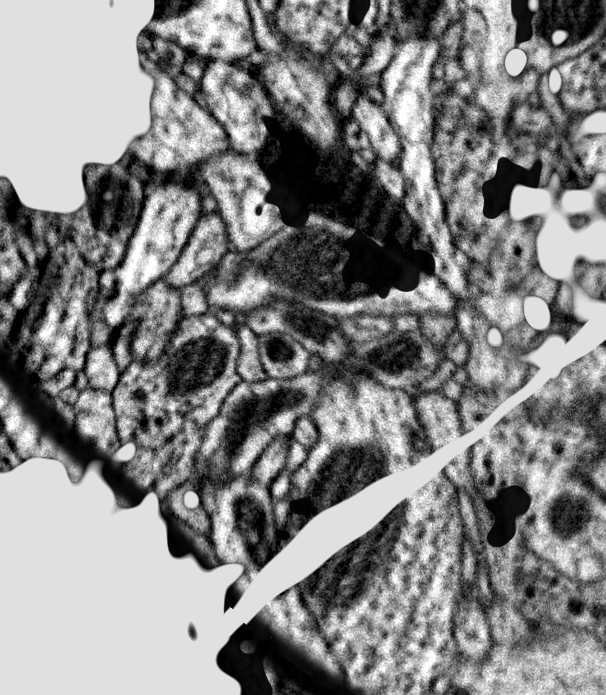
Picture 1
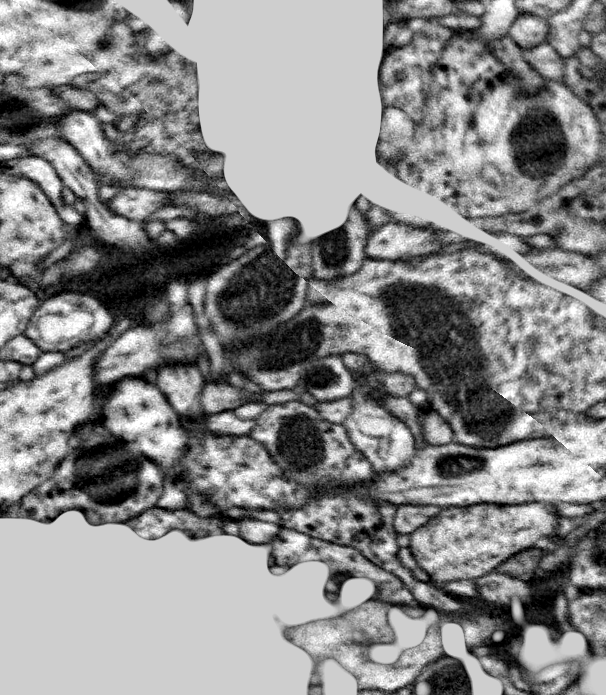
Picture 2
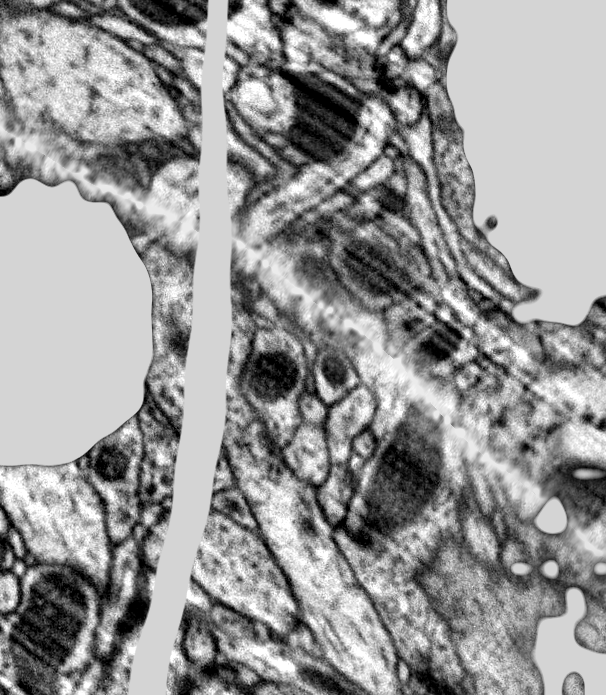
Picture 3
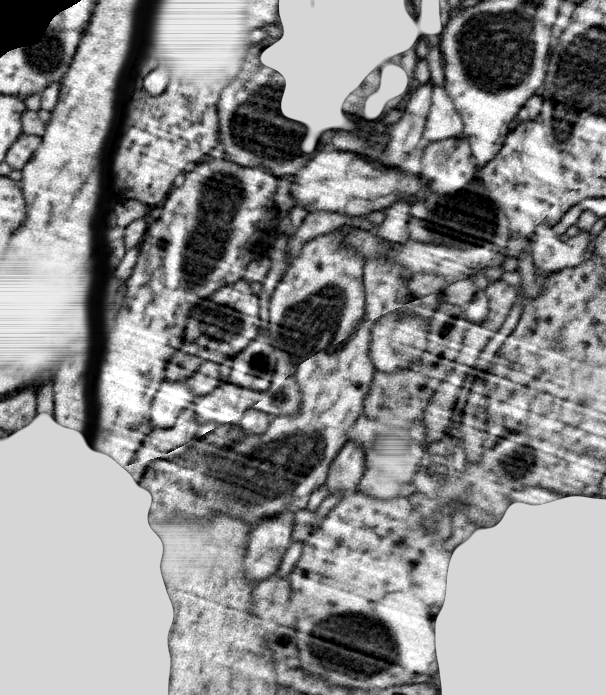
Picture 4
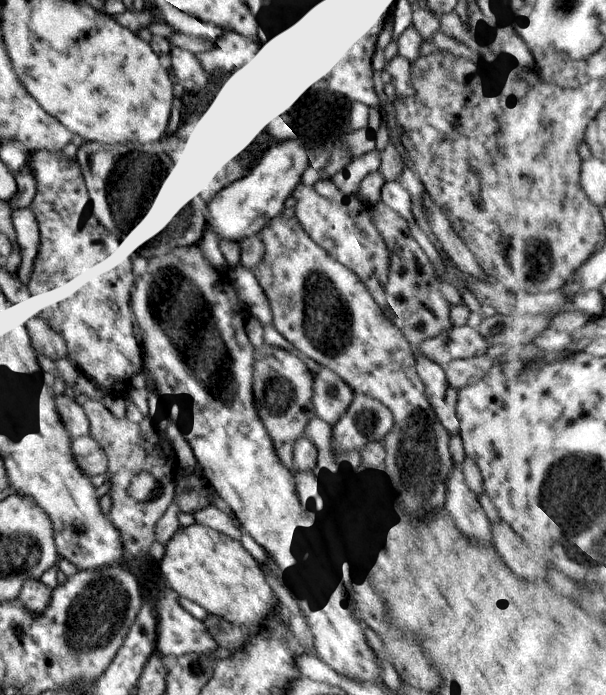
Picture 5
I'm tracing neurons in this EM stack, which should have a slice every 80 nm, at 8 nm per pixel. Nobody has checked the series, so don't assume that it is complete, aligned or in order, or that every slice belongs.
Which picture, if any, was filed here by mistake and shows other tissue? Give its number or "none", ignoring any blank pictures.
none

